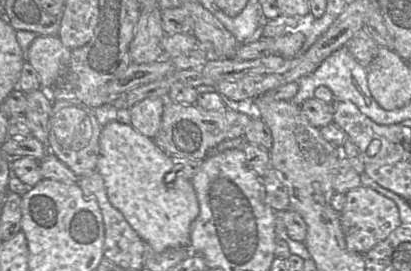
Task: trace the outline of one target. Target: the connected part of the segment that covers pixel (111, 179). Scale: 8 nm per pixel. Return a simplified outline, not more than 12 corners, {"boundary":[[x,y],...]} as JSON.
{"boundary":[[131,124],[102,127],[110,203],[156,252],[190,249],[192,182]]}

